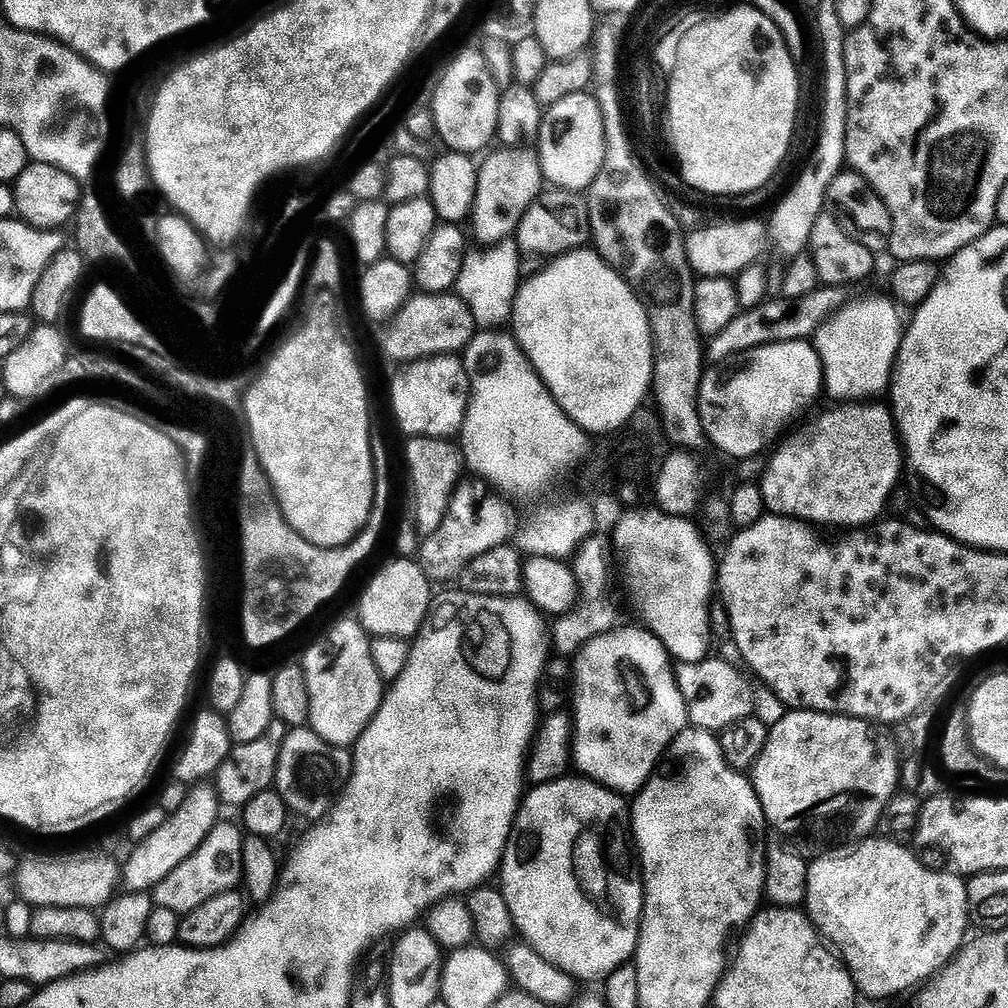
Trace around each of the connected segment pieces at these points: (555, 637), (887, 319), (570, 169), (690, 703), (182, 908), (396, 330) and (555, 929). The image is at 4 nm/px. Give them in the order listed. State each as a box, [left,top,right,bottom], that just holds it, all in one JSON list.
[[550,538,617,657],[814,296,902,402],[538,93,605,191],[676,658,754,732],[154,822,245,914],[388,294,478,362],[498,775,644,982]]

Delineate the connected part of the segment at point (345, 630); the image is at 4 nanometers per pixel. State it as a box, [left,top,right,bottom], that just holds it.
[302,619,385,749]

